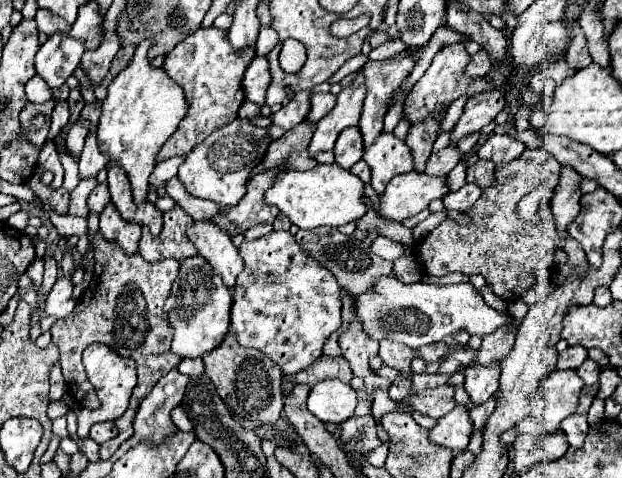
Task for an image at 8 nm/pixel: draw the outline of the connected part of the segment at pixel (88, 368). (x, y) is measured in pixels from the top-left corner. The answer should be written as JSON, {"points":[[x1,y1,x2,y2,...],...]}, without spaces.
{"points":[[92,343,86,347,83,351,83,365,86,373,88,373,88,379,100,401,102,401,102,407,96,410,90,410,87,408,78,408,75,410,77,417,77,434,80,439,86,439,90,437,90,427,94,423,102,423,102,421,114,421,116,417,122,416,129,405,129,400,137,382,137,370,136,363,130,358,121,357,116,355,110,347,101,343]]}

